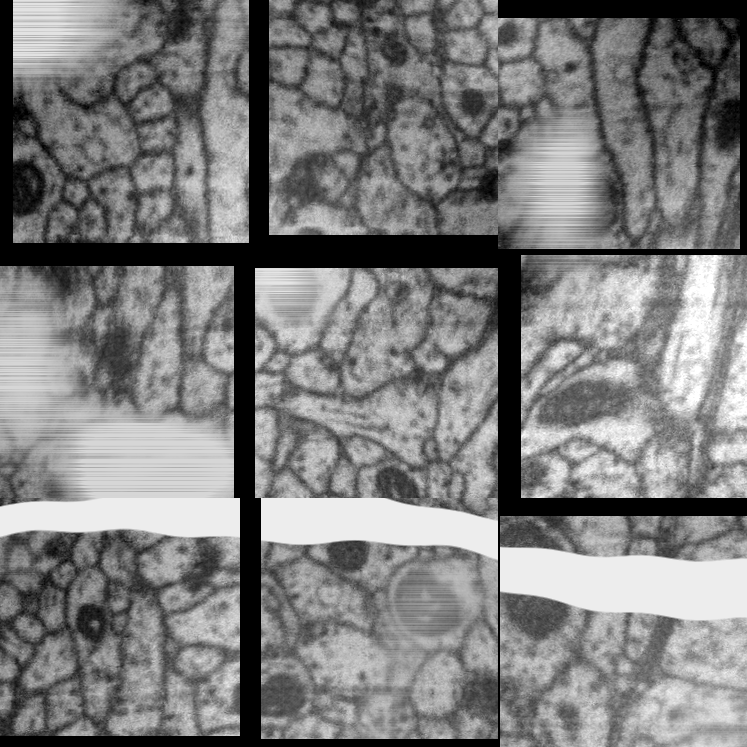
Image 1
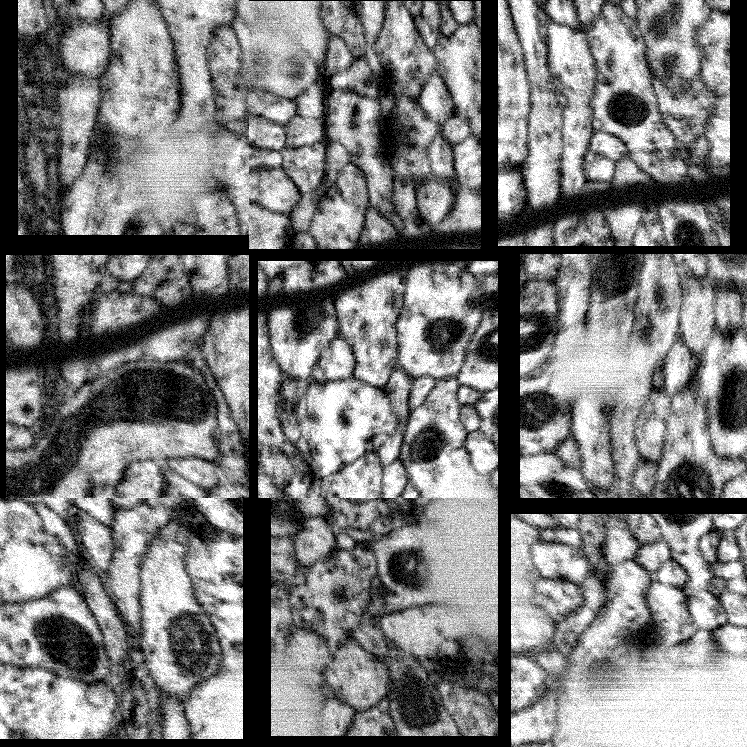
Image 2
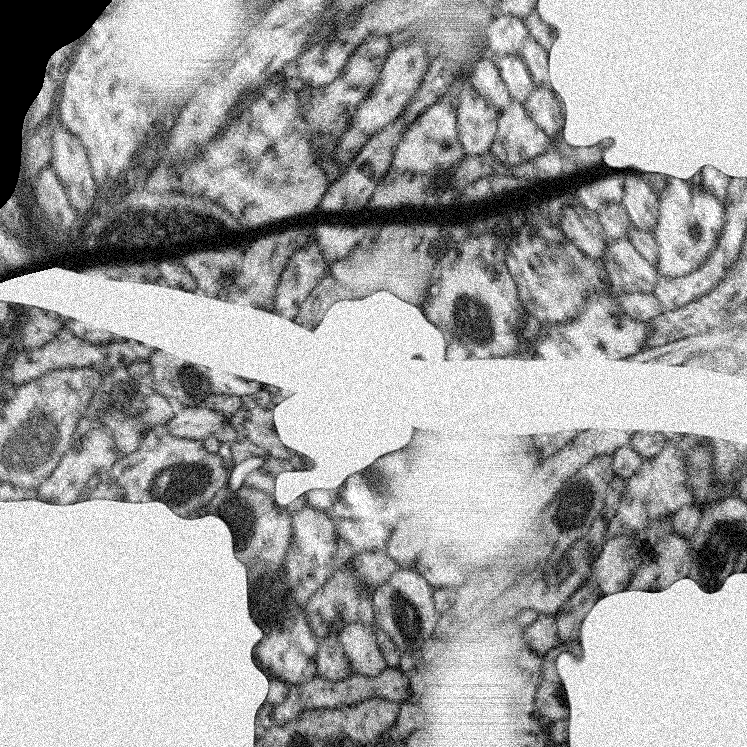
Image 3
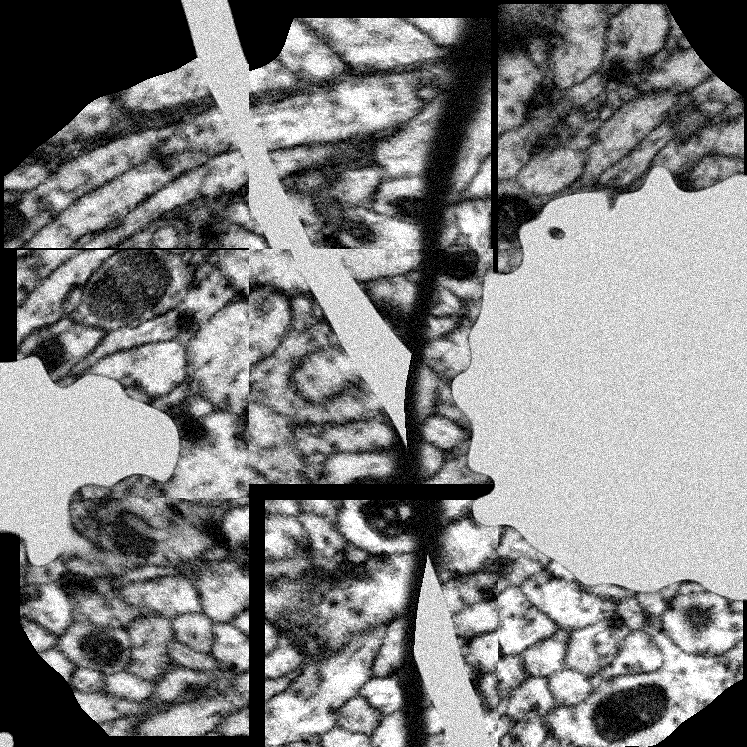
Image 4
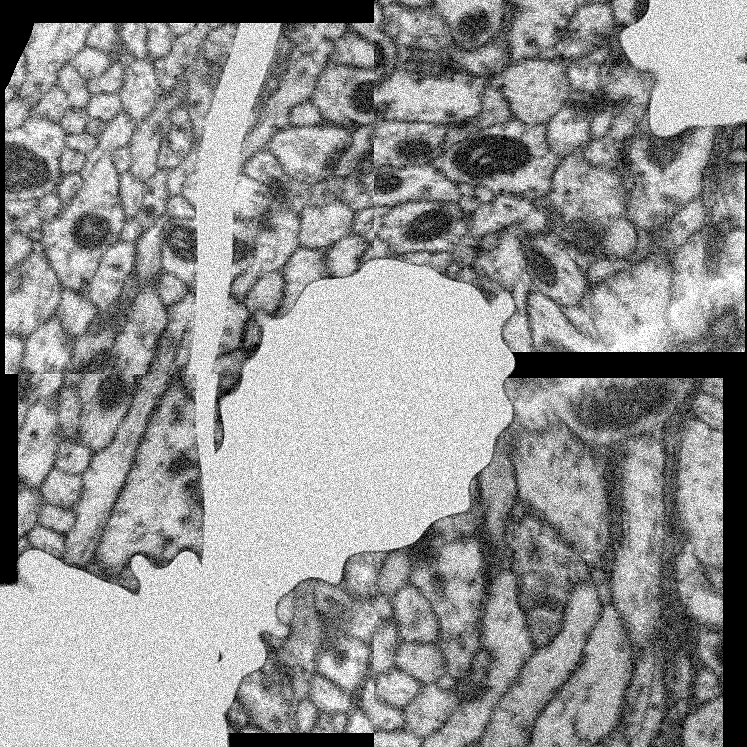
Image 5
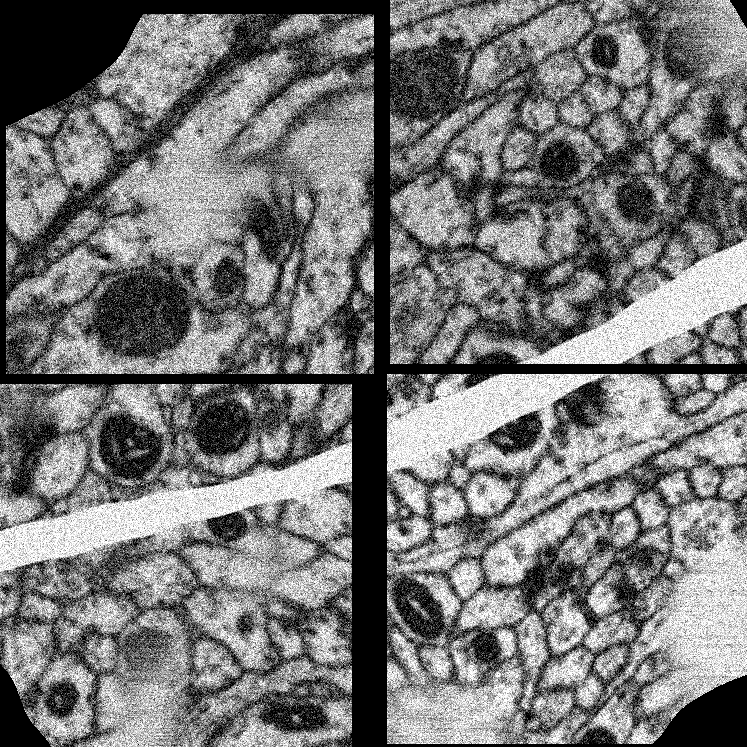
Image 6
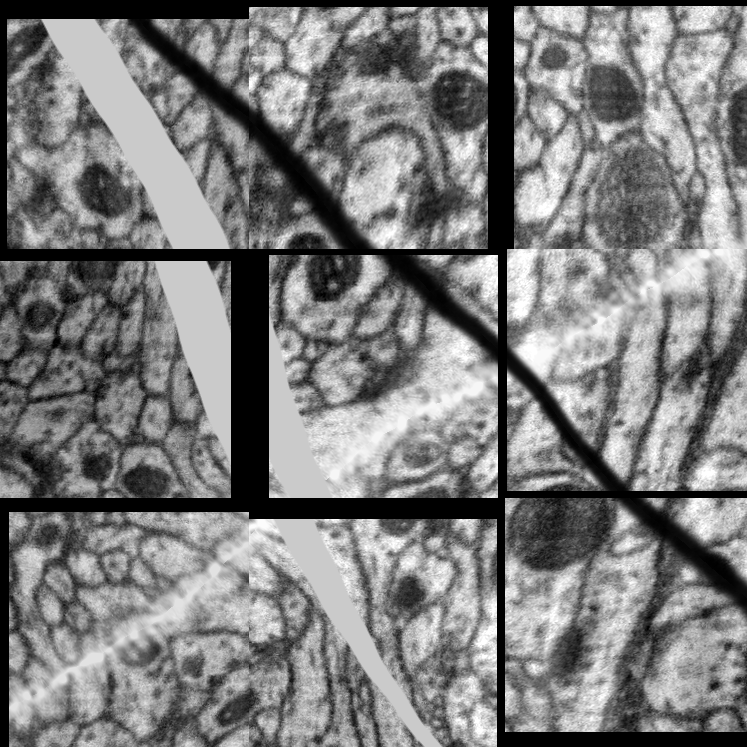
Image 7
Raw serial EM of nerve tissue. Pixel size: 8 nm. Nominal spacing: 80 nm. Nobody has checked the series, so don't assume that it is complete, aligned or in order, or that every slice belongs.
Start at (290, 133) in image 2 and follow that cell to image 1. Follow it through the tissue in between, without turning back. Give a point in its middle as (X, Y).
(467, 47)

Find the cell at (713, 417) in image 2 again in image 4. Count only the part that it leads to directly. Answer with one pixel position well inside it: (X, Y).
(548, 657)

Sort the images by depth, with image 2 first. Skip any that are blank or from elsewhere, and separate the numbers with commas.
2, 3, 5, 1, 6, 4, 7

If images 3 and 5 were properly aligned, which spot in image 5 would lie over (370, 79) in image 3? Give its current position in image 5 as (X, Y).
(537, 607)

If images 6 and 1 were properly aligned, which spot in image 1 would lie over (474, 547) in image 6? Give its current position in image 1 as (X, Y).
(195, 391)

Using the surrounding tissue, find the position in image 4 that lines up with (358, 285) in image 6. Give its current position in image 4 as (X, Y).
(292, 298)

